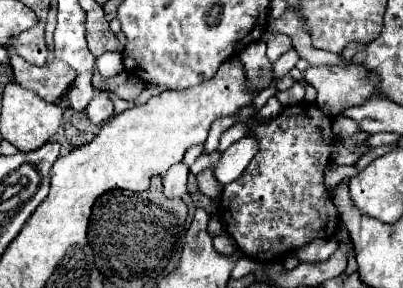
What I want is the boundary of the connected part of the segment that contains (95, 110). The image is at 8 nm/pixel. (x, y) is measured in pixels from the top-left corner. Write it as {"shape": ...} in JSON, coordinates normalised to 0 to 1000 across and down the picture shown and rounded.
{"shape":[[[238,316],[238,337],[213,372],[213,392],[218,392],[218,406],[233,413],[233,427],[268,420],[283,399],[283,365],[273,351],[273,323],[268,316]]]}

